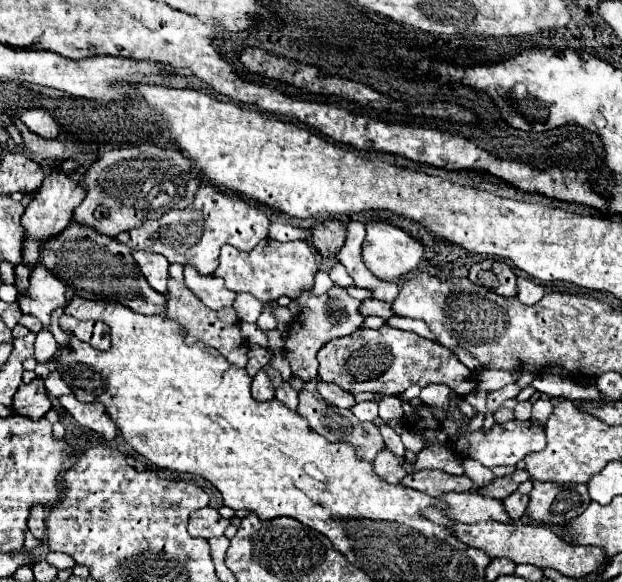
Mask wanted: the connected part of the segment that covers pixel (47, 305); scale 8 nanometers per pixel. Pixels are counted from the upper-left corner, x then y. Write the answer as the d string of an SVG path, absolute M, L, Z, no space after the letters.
M38 264L30 276L30 288L26 296L18 296L18 304L24 314L34 314L44 322L44 330L48 330L52 312L66 306L66 290L62 280L58 280L46 266Z

